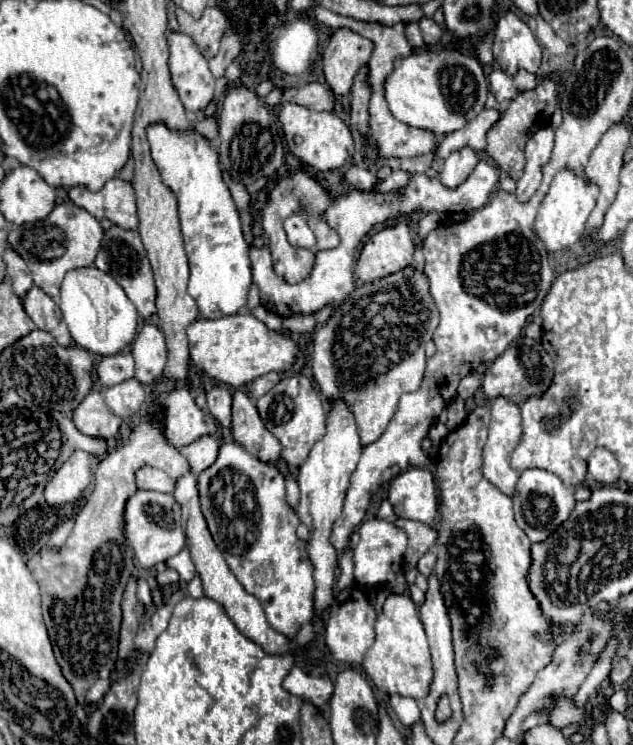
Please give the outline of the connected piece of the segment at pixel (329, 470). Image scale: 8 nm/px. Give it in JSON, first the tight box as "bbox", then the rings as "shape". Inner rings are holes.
{"bbox":[297,400,363,612],"shape":[[[329,400],[329,412],[327,412],[327,432],[325,436],[311,448],[309,458],[299,468],[299,488],[301,488],[301,500],[297,508],[299,520],[309,528],[309,540],[307,540],[307,552],[315,566],[315,608],[317,612],[325,610],[333,600],[333,584],[335,584],[335,568],[337,568],[337,552],[329,542],[331,526],[341,516],[343,498],[349,486],[349,476],[355,470],[359,456],[363,452],[355,416],[349,410],[345,400]]]}

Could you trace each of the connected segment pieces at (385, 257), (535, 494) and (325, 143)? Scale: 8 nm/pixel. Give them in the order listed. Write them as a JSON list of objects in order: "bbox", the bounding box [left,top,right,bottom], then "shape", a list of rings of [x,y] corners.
[{"bbox":[355,222,413,282],"shape":[[[397,222],[373,234],[355,264],[355,274],[361,282],[383,278],[413,262],[413,240],[409,226]]]},{"bbox":[513,468,575,542],"shape":[[[529,468],[519,476],[519,482],[513,494],[513,504],[515,504],[513,510],[517,514],[519,528],[525,530],[531,542],[539,542],[539,540],[545,540],[559,524],[563,524],[569,518],[575,506],[575,498],[573,498],[573,490],[567,488],[555,474],[539,468]]]},{"bbox":[279,102,355,170],"shape":[[[283,102],[281,112],[279,112],[279,122],[283,126],[289,150],[301,162],[305,162],[317,170],[341,168],[355,152],[355,142],[353,142],[353,136],[351,136],[347,124],[331,112],[317,112],[317,110],[299,106],[299,104]]]}]

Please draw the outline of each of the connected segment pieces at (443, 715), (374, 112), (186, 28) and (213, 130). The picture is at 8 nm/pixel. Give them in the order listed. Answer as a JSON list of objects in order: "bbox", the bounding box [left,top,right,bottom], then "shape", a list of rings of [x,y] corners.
[{"bbox":[435,696,451,722],"shape":[[[447,696],[439,698],[437,708],[435,708],[435,718],[437,718],[437,722],[445,722],[445,720],[451,718],[451,708],[449,708],[449,698]]]},{"bbox":[371,88,435,158],"shape":[[[375,88],[371,94],[371,134],[379,152],[389,158],[407,158],[429,154],[435,148],[435,134],[429,130],[413,128],[399,122],[387,108],[383,88]]]},{"bbox":[177,8,227,58],"shape":[[[177,8],[177,22],[179,32],[191,36],[205,58],[217,54],[227,30],[227,18],[219,8],[207,8],[199,20],[193,20],[183,8]]]},{"bbox":[195,118,217,140],"shape":[[[203,118],[195,124],[195,132],[201,134],[205,140],[217,138],[217,120],[215,118]]]}]

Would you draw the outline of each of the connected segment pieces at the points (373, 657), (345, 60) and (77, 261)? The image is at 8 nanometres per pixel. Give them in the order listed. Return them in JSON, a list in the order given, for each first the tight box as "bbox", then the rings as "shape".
[{"bbox":[363,594,431,700],"shape":[[[389,594],[387,600],[383,602],[381,612],[377,614],[375,634],[377,634],[375,644],[363,656],[363,670],[369,676],[369,680],[385,694],[395,692],[401,696],[411,696],[415,700],[425,698],[429,692],[429,684],[431,684],[431,656],[429,656],[427,638],[425,638],[423,624],[419,620],[419,612],[417,612],[415,602],[407,594]]]},{"bbox":[323,28,371,96],"shape":[[[349,28],[335,30],[327,48],[323,50],[323,72],[329,88],[341,96],[349,94],[353,78],[367,66],[371,54],[371,40]]]},{"bbox":[9,204,103,298],"shape":[[[73,204],[55,206],[47,218],[17,226],[9,232],[9,244],[19,256],[23,256],[23,260],[27,260],[35,286],[43,288],[53,298],[59,296],[61,282],[69,270],[93,266],[101,242],[103,228],[99,220],[95,220],[87,210],[75,208]]]}]

